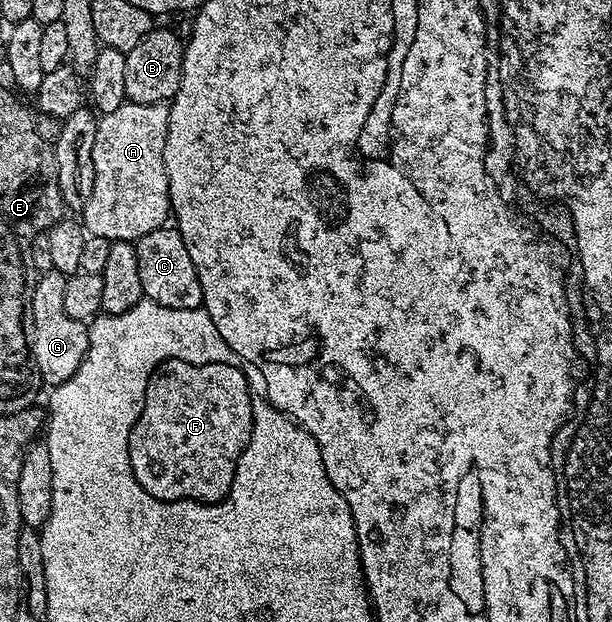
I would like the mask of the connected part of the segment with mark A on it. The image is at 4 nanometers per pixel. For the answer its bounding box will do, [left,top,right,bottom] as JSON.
[83,100,170,243]

